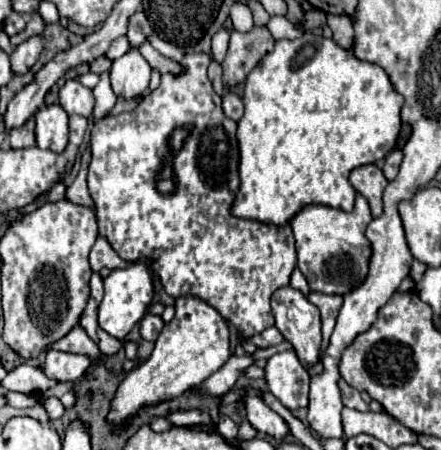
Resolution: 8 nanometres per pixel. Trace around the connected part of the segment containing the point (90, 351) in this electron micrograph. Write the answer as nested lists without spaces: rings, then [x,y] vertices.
[[[75,326],[65,338],[61,338],[61,342],[55,342],[53,348],[61,350],[61,352],[85,354],[85,356],[89,356],[91,364],[101,362],[101,352],[97,350],[97,344],[85,334],[85,330],[81,330],[81,326]]]

